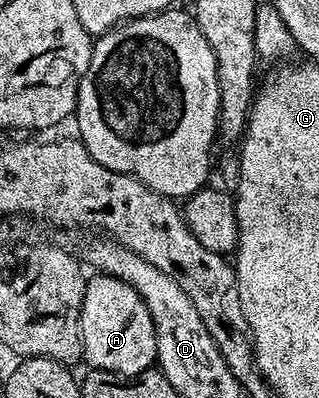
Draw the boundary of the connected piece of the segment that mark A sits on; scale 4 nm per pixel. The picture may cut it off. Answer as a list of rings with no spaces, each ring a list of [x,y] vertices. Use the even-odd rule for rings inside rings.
[[[93,275],[85,282],[83,307],[81,308],[81,351],[89,369],[102,369],[119,377],[137,377],[147,369],[154,368],[157,359],[155,327],[151,311],[130,285],[124,285],[118,277]]]

